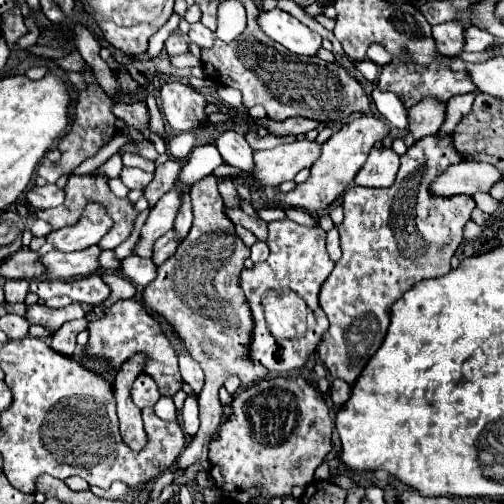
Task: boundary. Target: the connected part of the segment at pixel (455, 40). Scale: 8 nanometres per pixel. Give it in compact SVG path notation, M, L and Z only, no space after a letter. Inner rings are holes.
M444 22L438 26L432 26L432 34L436 38L436 46L442 54L458 56L464 52L464 26L460 22Z

